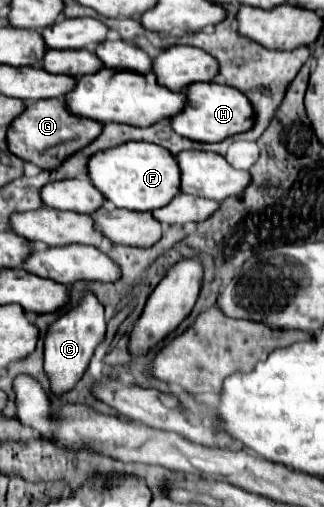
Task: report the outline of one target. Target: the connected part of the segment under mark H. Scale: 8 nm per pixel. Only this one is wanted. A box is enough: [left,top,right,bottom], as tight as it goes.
[172,82,254,142]

